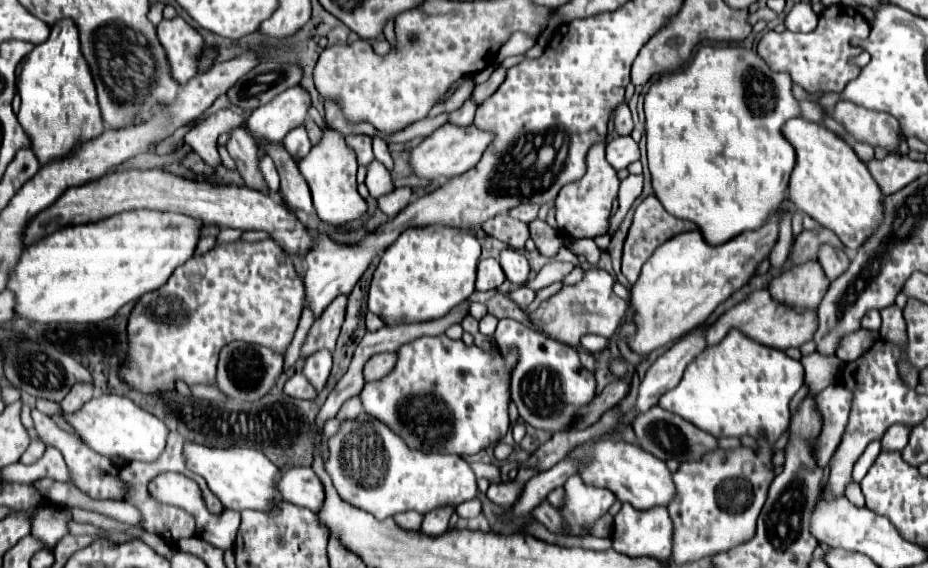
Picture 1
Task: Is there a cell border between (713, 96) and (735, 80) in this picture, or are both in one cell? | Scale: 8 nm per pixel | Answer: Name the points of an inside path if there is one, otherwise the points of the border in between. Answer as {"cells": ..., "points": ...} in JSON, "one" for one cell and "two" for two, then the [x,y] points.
{"cells":"one","points":[[719,84]]}

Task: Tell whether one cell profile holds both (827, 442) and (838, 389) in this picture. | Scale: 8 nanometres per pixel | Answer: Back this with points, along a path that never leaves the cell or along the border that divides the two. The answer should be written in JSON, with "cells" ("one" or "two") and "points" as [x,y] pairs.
{"cells":"one","points":[[837,416]]}

